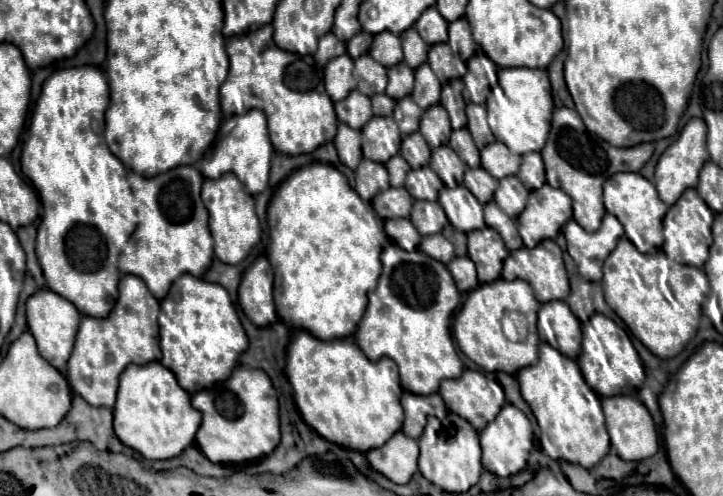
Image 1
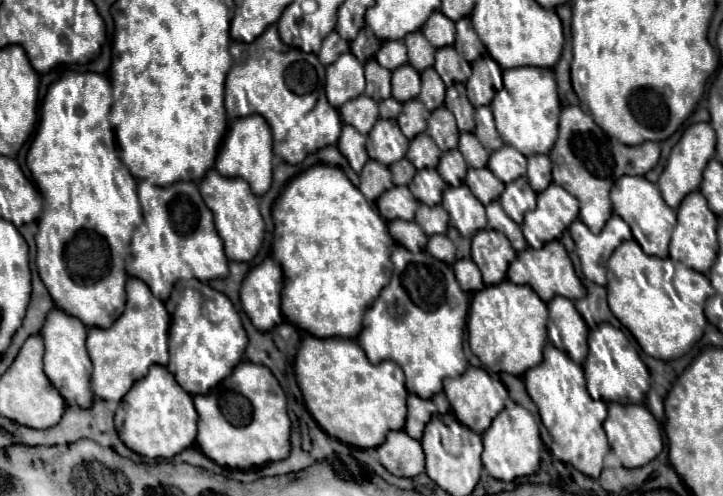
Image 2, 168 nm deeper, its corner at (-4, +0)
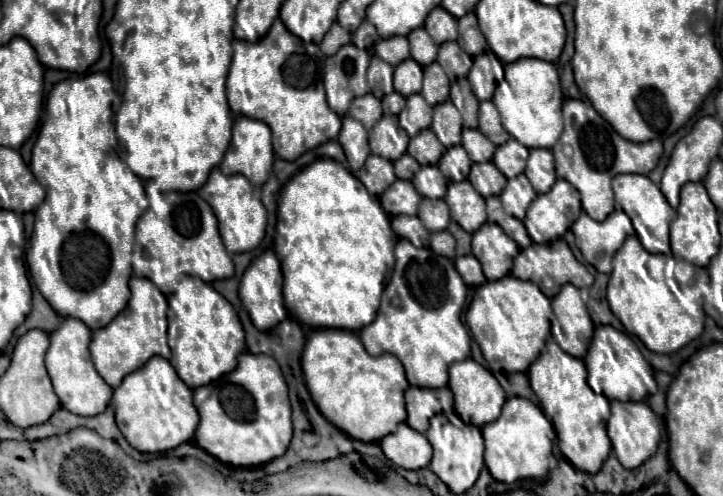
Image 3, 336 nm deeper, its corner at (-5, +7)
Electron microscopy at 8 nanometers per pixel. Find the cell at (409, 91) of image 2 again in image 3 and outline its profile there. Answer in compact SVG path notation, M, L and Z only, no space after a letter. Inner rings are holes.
M407 58L395 66L393 84L395 92L399 92L401 96L407 98L411 94L417 94L421 90L421 82L423 82L423 70L413 58Z

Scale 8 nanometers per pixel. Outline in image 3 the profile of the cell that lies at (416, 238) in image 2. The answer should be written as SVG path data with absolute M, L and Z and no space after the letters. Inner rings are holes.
M393 216L391 228L395 230L397 236L407 238L411 244L415 244L419 248L429 246L429 232L427 232L427 228L423 228L423 224L417 216Z

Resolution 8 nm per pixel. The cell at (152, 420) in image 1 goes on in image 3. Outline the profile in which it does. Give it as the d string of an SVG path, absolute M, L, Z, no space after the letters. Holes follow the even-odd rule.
M153 356L143 368L123 378L121 386L113 392L113 406L117 426L125 440L139 452L167 452L183 442L193 440L199 424L199 412L193 406L193 392L179 380L169 360Z

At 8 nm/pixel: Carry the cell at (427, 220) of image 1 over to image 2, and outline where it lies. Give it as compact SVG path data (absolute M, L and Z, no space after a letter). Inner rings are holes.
M420 205L416 211L416 223L426 231L426 235L446 233L448 229L448 213L442 205Z

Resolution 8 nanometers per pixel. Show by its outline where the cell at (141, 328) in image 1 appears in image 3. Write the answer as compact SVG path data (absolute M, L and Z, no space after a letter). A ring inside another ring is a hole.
M131 276L129 288L131 300L123 312L119 312L119 316L115 316L105 328L95 330L89 344L95 370L111 388L117 388L127 374L141 368L151 356L171 356L167 346L167 298L147 278Z

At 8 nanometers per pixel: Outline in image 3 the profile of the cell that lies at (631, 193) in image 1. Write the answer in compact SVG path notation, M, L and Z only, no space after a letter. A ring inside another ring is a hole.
M619 174L613 180L613 192L615 192L615 204L631 218L633 228L647 252L659 252L659 254L671 254L669 248L669 226L677 216L677 210L673 210L659 190L657 184L653 184L643 174Z

